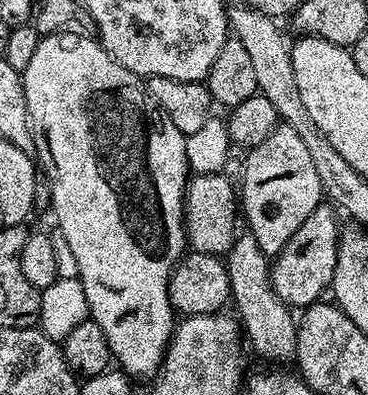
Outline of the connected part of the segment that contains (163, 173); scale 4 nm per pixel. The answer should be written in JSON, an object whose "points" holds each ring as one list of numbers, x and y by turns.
{"points":[[57,30,57,31,54,31,54,32,49,32,49,33,47,33,47,34,44,34,44,35,41,35,41,37,40,37,40,41,39,41,39,42,38,42,38,50,34,50,34,55,32,55,32,57,31,57,31,58,30,58,30,66,26,66,26,70,25,70,25,71,24,71,24,73,22,73,22,75,23,75,23,78,24,78,24,93,25,93,25,94,26,94,26,110,27,110,27,111,28,111,28,121,29,121,29,122,30,122,30,126,31,126,31,127,32,127,32,141,33,141,33,142,34,142,34,146,35,146,35,147,36,147,36,150,35,150,35,153,34,153,34,156,35,156,35,159,36,159,36,160,37,160,37,161,39,161,39,163,40,163,40,164,41,164,41,165,42,165,42,172,43,172,43,175,44,175,44,172,45,172,45,174,46,174,46,175,48,175,48,177,46,177,46,183,47,183,47,186,48,186,48,191,49,191,49,193,50,193,50,209,51,209,51,208,52,208,52,212,53,212,53,214,54,214,54,215,56,215,56,224,57,224,57,226,58,226,58,227,60,227,60,236,61,236,61,237,60,237,60,236,59,236,59,239,60,239,60,240,61,240,61,241,62,241,62,244,63,244,63,240,62,240,62,239,64,239,64,244,65,244,65,246,66,246,66,247,68,247,68,252,69,252,69,254,70,254,70,255,72,255,72,256,73,256,73,258,74,258,74,259,76,259,76,271,74,271,74,272,75,272,75,275,76,275,76,276,77,276,77,277,78,277,78,279,79,279,79,280,80,280,80,282,81,282,81,284,82,284,82,289,84,289,84,290,85,290,85,296,86,296,86,302,87,302,87,303,88,303,88,315,89,315,89,317,90,317,90,320,91,320,91,323,92,323,92,324,93,324,93,325,94,325,94,327,96,327,96,328,97,328,97,329,98,329,98,330,102,330,102,334,103,334,103,335,104,335,104,343,106,343,106,344,108,344,108,345,109,345,109,346,110,346,110,350,111,350,111,351,112,351,112,354,113,354,113,357,114,357,114,360,115,360,115,363,116,363,116,364,117,364,117,365,118,365,118,368,119,368,119,371,121,371,121,372,123,372,123,373,124,373,124,375,125,375,125,376,127,376,127,377,129,377,129,378,135,378,135,376,148,376,148,377,147,377,147,378,152,378,152,377,155,377,155,375,156,375,156,373,157,373,157,372,159,372,159,370,160,370,160,363,161,363,161,362,163,362,163,361,164,361,164,352,165,352,165,350,166,350,166,349,168,349,168,342,169,342,169,340,170,340,170,338,171,338,171,337,172,337,172,330,173,330,173,327,174,327,174,319,173,319,173,320,172,320,172,316,173,316,173,317,174,317,174,309,173,309,173,306,172,306,172,303,171,303,171,302,170,302,170,298,169,298,169,297,168,297,168,280,169,280,169,279,170,279,170,277,172,277,172,270,173,270,173,268,175,268,175,267,176,267,176,265,177,265,177,263,178,263,178,261,179,261,179,259,180,259,180,257,181,257,181,256,183,256,183,255,185,255,185,252,186,252,186,233,185,233,185,231,184,231,184,194,185,194,185,192,187,192,187,191,188,191,188,181,189,181,189,179,190,179,190,169,189,169,189,166,188,166,188,162,187,162,187,160,186,160,186,142,185,142,185,141,184,141,184,138,185,138,185,137,184,137,184,135,183,135,183,134,182,134,182,130,178,130,178,126,174,126,174,122,170,122,170,114,166,114,166,110,162,110,162,106,158,106,158,102,157,102,157,101,156,101,156,99,155,99,155,98,153,98,153,96,152,96,152,95,151,95,151,94,149,94,149,92,148,92,148,90,147,90,147,87,146,87,146,84,145,84,145,81,144,81,144,80,143,80,143,79,141,79,141,77,138,77,138,76,135,76,135,74,133,74,133,72,131,72,131,71,130,71,130,70,126,70,126,66,122,66,122,65,121,65,121,64,119,64,119,63,118,63,118,62,114,62,114,58,110,58,110,54,106,54,106,50,105,50,105,49,104,49,104,48,103,48,103,47,102,47,102,45,100,45,100,42,99,42,99,39,96,39,96,38,93,38,93,37,92,37,92,36,91,36,91,35,89,35,89,36,90,36,90,37,88,37,88,36,79,36,79,34,78,34,78,33,76,33,76,32,68,32,68,31,72,31,72,30]]}

